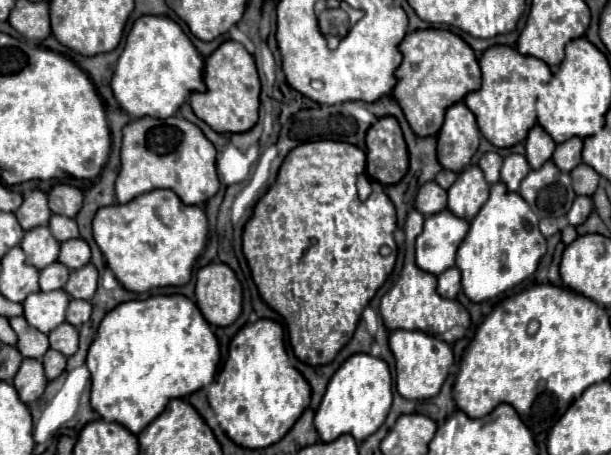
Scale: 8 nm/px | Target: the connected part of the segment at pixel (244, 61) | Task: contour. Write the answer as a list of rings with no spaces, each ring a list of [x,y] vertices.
[[[237,41],[221,43],[209,55],[209,67],[205,59],[205,93],[191,93],[189,103],[193,113],[211,125],[217,133],[243,133],[249,131],[259,119],[259,93],[261,81],[253,57]]]

